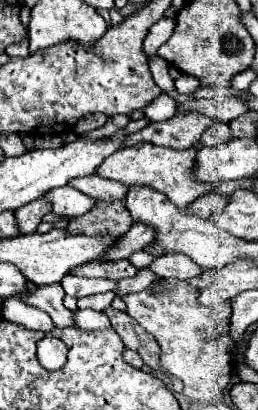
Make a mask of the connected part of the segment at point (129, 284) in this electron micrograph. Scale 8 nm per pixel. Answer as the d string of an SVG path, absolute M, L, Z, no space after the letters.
M144 269L144 273L140 273L138 277L132 277L132 279L122 279L118 281L118 289L114 291L118 297L126 295L126 293L140 293L142 289L146 289L152 281L154 281L156 275L148 273L148 269Z

